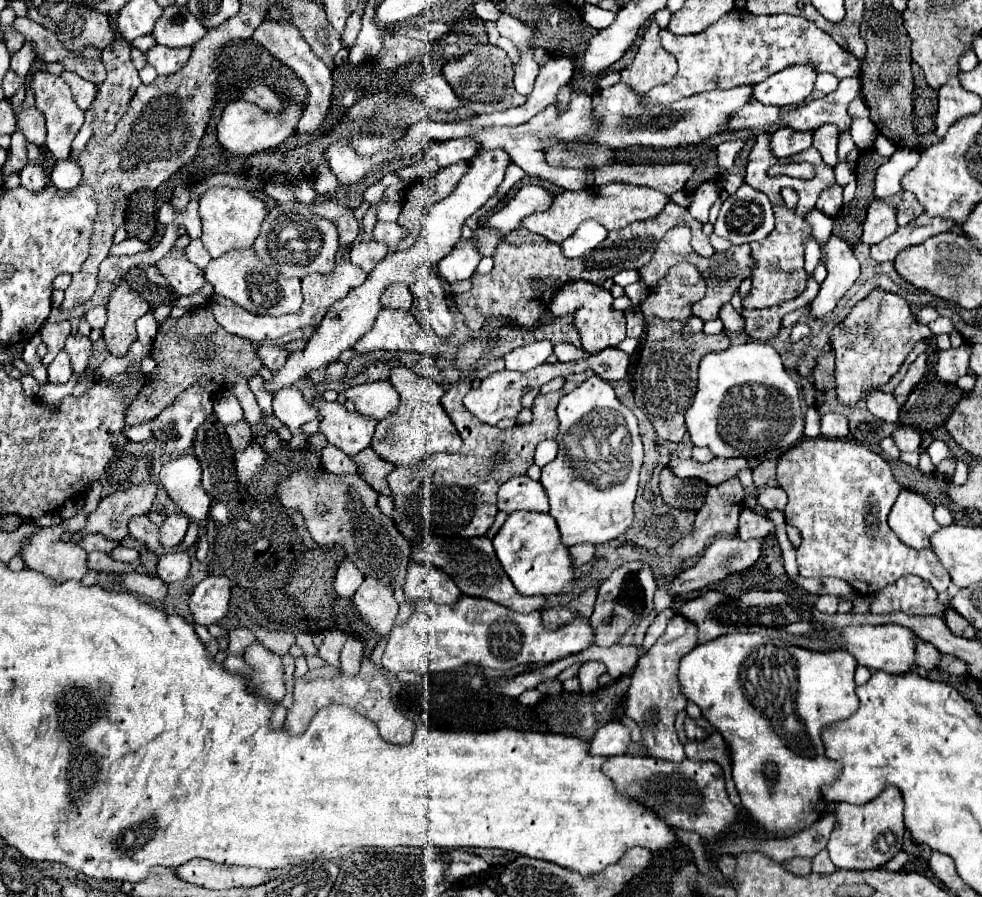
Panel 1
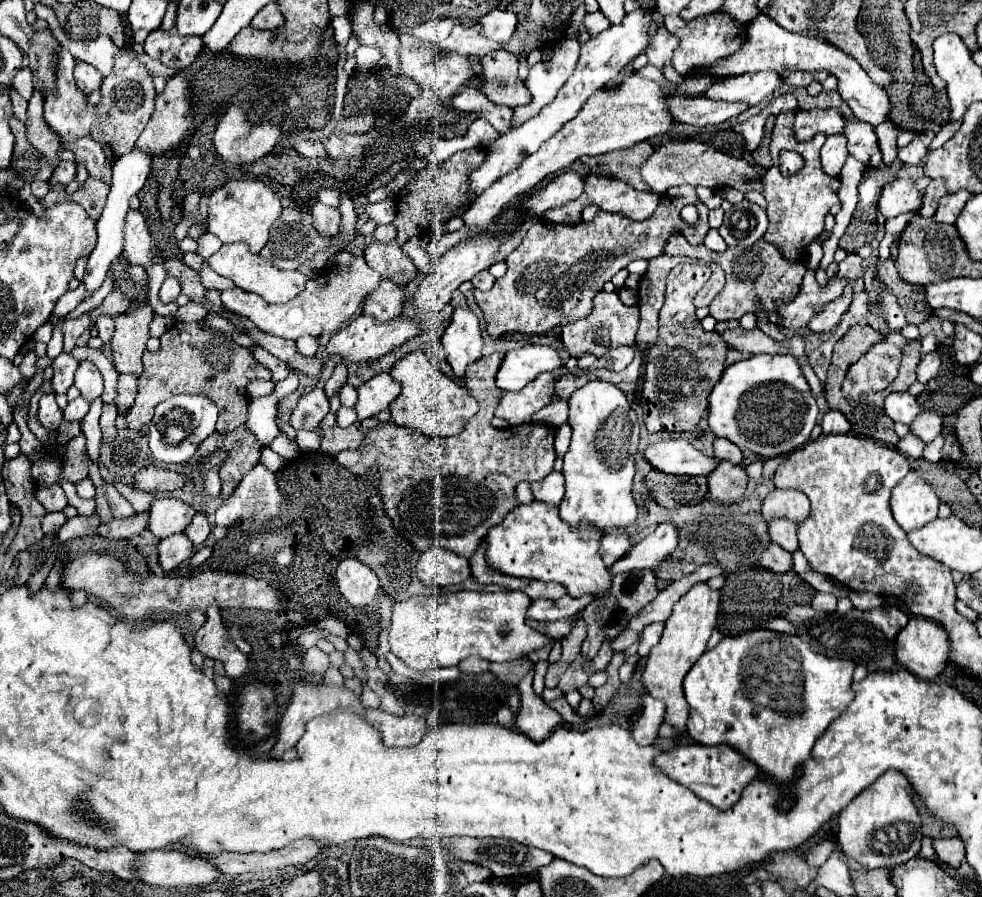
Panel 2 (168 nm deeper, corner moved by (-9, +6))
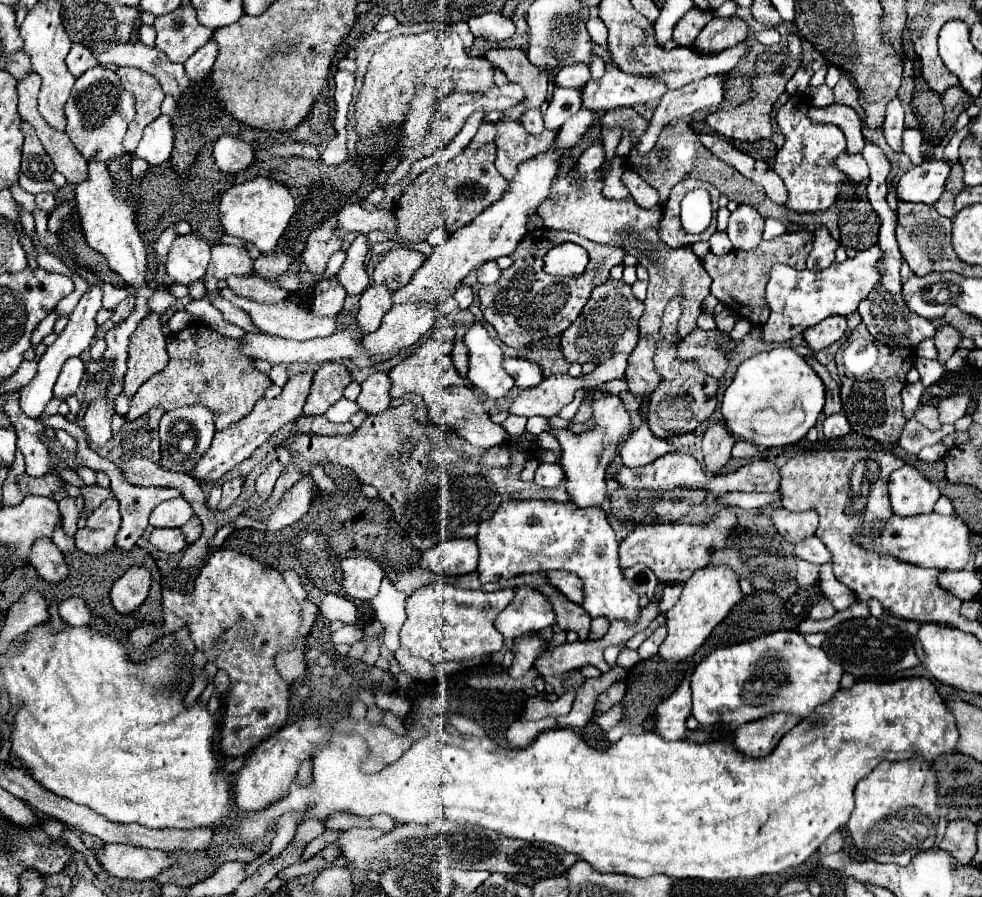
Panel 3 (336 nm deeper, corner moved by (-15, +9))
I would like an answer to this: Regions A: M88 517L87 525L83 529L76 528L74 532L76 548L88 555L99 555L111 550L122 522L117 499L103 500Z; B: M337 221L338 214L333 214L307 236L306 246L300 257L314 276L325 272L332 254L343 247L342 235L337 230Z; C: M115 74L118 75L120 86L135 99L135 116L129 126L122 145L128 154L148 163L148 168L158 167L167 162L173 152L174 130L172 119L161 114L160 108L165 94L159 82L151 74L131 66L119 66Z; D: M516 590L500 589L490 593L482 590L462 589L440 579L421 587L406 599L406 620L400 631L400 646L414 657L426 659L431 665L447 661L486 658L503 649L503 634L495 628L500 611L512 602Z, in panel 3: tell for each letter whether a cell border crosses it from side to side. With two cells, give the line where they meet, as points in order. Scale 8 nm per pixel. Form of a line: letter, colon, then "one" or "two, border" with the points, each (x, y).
A: one
B: one
C: two, border (161, 114), (142, 131), (136, 149), (131, 153)
D: one

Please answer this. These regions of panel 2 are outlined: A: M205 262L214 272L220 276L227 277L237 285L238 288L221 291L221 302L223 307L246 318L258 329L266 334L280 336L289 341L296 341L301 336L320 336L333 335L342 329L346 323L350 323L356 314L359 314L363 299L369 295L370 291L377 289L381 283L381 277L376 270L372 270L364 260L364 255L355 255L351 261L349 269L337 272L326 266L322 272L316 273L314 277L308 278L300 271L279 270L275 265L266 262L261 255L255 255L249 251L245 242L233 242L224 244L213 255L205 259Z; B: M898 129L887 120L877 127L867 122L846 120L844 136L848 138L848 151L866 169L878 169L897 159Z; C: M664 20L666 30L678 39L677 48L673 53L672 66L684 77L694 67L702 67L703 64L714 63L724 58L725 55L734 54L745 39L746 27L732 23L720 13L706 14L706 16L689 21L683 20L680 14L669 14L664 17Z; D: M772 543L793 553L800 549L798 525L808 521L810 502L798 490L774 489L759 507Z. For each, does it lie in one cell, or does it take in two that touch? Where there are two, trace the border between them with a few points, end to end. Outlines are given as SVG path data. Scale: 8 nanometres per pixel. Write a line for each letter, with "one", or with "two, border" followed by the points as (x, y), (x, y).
A: two, border (308, 278), (305, 287), (283, 303), (270, 302), (258, 293), (238, 288)
B: two, border (875, 127), (874, 131), (882, 156), (882, 164)
C: one
D: two, border (766, 523), (776, 518), (785, 518), (797, 525)

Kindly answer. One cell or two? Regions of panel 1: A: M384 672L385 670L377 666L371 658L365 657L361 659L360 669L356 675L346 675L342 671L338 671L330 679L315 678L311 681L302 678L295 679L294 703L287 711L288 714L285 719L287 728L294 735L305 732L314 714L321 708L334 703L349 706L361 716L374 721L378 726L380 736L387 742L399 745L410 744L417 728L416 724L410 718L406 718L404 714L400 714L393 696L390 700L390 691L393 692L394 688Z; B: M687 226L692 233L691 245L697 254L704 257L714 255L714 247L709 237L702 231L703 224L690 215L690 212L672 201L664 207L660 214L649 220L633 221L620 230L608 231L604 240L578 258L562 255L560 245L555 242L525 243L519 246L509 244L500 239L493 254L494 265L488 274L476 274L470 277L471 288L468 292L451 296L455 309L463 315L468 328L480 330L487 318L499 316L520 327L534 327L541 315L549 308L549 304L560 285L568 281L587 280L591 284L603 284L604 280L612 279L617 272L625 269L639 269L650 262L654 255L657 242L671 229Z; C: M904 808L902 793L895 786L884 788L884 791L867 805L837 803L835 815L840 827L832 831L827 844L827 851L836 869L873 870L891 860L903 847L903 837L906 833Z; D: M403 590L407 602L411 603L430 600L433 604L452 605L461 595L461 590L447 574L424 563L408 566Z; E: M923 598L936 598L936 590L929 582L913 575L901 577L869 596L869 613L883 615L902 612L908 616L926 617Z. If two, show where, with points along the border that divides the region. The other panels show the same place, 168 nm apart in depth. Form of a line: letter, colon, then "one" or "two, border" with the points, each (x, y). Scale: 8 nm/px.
A: one
B: one
C: one
D: one
E: one

